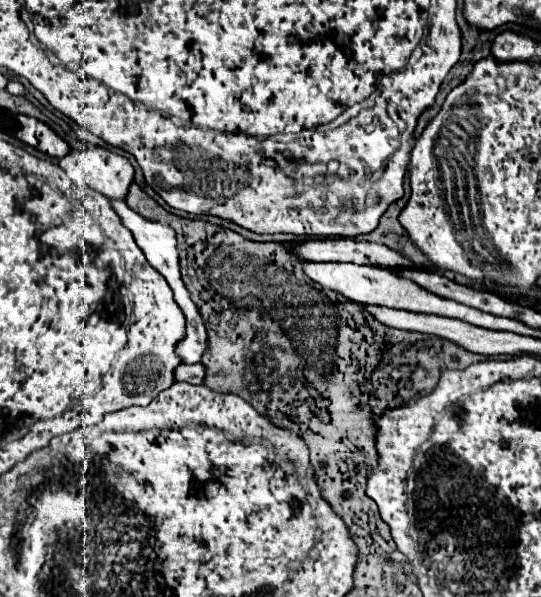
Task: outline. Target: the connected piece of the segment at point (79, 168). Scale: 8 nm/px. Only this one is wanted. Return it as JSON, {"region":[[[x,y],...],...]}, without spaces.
{"region":[[[86,148],[84,152],[70,152],[58,164],[68,176],[88,186],[110,200],[126,200],[128,188],[134,182],[134,168],[124,158],[106,148]]]}

